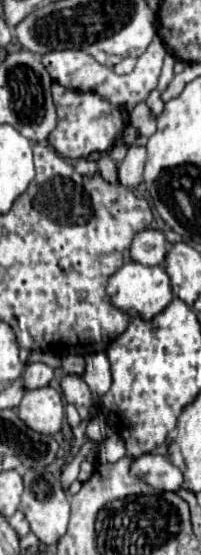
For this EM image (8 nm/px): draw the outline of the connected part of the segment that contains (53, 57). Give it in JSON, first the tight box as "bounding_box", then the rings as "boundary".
{"bounding_box":[42,35,166,111],"boundary":[[[156,35],[154,41],[144,51],[144,55],[138,57],[138,63],[136,63],[134,71],[128,73],[128,75],[116,75],[114,69],[100,65],[92,55],[88,55],[82,49],[50,51],[50,53],[42,55],[42,63],[44,63],[46,71],[50,73],[50,77],[56,83],[60,83],[62,87],[68,87],[68,89],[74,89],[74,91],[94,91],[100,97],[108,99],[110,103],[116,103],[116,107],[124,107],[126,111],[132,111],[138,103],[146,101],[146,97],[156,89],[158,77],[160,77],[160,69],[162,69],[162,63],[164,63],[164,57],[166,57],[164,43]]]}

